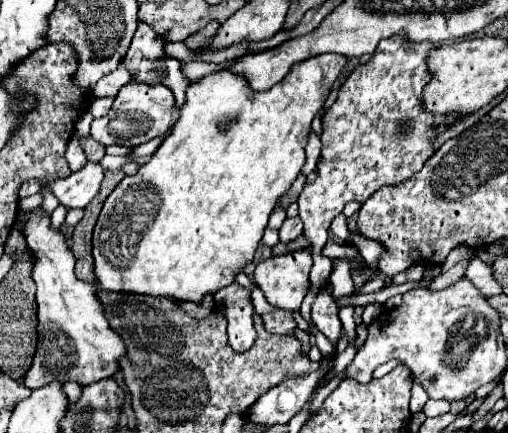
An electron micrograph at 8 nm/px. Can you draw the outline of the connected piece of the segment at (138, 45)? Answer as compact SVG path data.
M138 21L138 28L121 63L132 70L134 80L138 82L156 82L168 86L176 96L176 108L180 108L182 102L186 102L186 86L190 86L190 80L184 76L182 64L164 54L165 45L165 40L160 40L160 36L148 24Z

